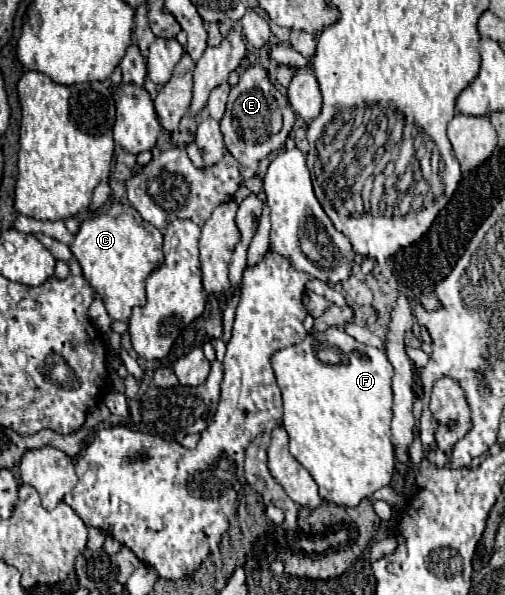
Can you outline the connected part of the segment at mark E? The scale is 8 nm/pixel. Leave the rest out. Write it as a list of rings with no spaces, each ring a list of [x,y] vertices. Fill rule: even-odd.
[[[260,65],[258,67],[248,67],[240,75],[240,81],[230,89],[228,107],[226,107],[226,113],[220,121],[222,135],[224,135],[224,145],[236,157],[236,161],[240,163],[242,179],[252,177],[258,169],[258,161],[284,145],[288,133],[292,131],[292,125],[294,125],[294,113],[290,109],[290,103],[288,103],[286,95],[282,95],[274,87],[274,83],[270,81],[264,67],[260,67]],[[272,119],[278,119],[276,145],[272,143],[272,139],[274,139],[272,137],[272,127],[270,127]]]

